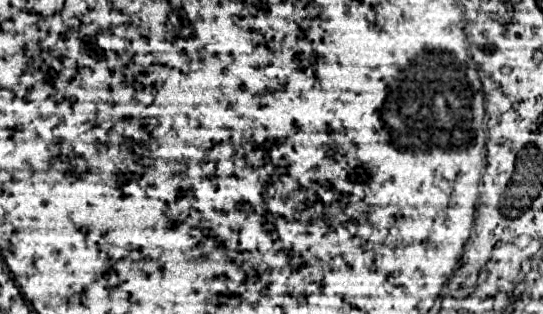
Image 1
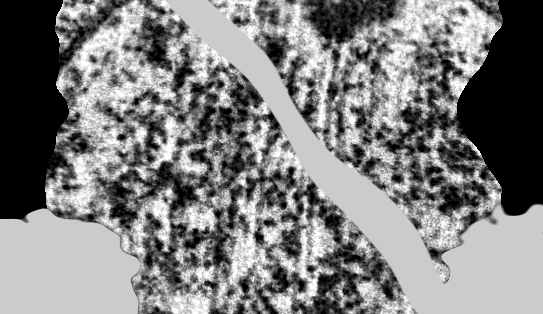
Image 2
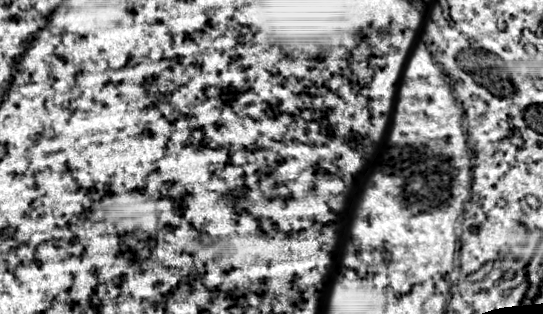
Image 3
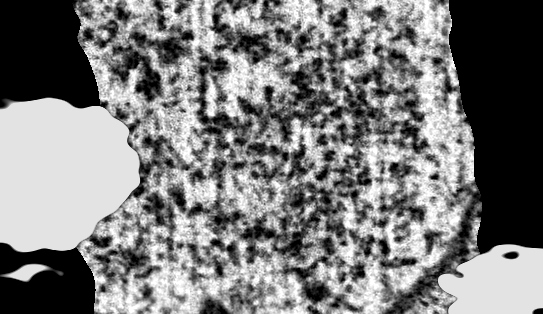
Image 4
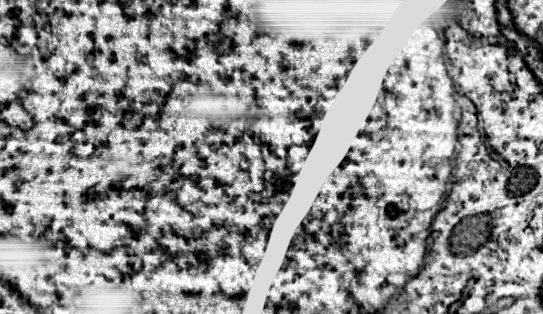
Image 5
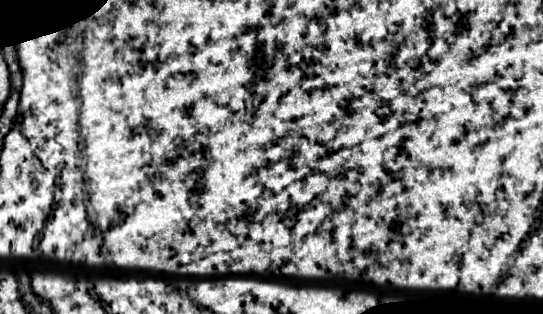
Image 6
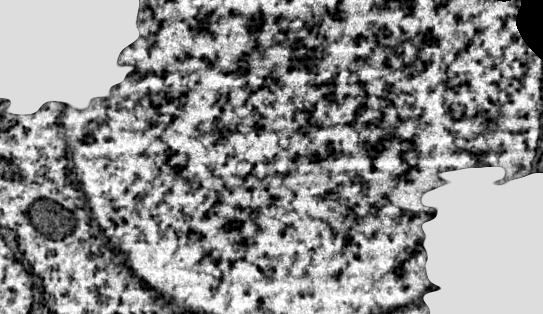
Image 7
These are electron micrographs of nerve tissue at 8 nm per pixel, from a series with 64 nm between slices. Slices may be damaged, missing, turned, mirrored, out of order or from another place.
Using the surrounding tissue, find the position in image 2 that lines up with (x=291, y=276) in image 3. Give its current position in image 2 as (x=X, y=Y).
(x=394, y=171)

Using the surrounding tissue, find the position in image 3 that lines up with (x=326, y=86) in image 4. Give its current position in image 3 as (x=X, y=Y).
(x=199, y=117)

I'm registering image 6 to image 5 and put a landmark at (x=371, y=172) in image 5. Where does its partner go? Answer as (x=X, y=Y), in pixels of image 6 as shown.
(x=170, y=210)

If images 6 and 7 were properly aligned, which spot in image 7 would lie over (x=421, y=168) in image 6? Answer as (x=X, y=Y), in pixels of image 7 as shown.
(x=385, y=173)

